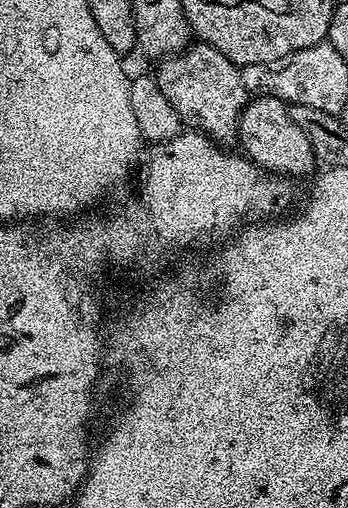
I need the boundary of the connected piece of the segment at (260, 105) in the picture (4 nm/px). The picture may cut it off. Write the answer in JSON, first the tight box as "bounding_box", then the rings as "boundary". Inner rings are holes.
{"bounding_box":[238,96,318,178],"boundary":[[[252,96],[249,99],[240,115],[238,144],[245,148],[241,149],[253,164],[281,178],[311,177],[312,167],[317,167],[318,164],[310,141],[306,139],[306,133],[291,120],[288,105],[273,96]]]}

